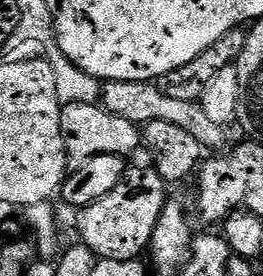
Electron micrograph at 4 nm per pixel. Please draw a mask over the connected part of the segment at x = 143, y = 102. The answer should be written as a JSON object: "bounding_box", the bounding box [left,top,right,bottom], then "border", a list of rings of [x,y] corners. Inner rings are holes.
{"bounding_box":[100,81,226,149],"border":[[[106,81],[101,84],[100,105],[108,113],[116,117],[124,117],[124,121],[132,121],[139,125],[145,125],[152,121],[168,121],[171,125],[185,129],[189,135],[200,141],[203,149],[218,147],[226,139],[226,131],[220,124],[216,124],[204,113],[202,104],[192,101],[179,101],[160,93],[157,82],[151,81]]]}

